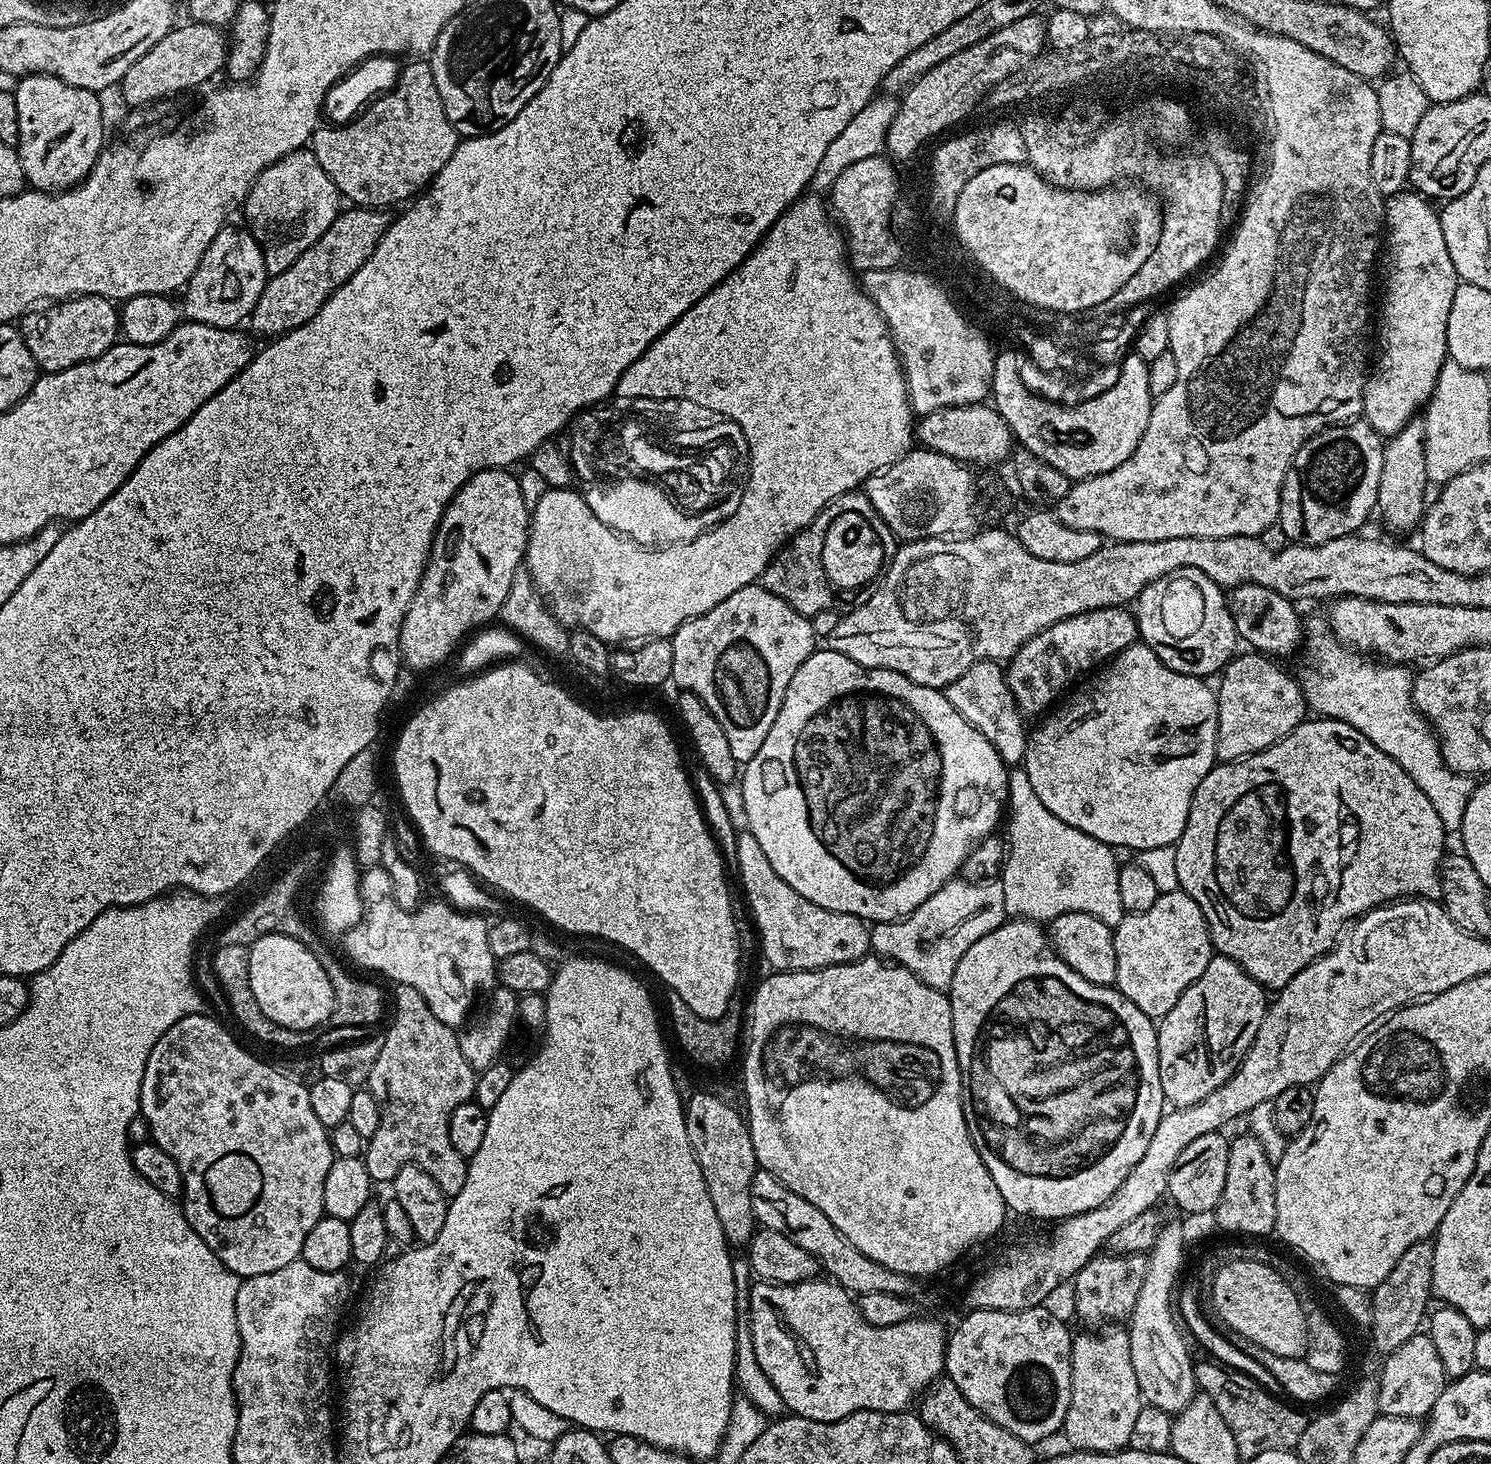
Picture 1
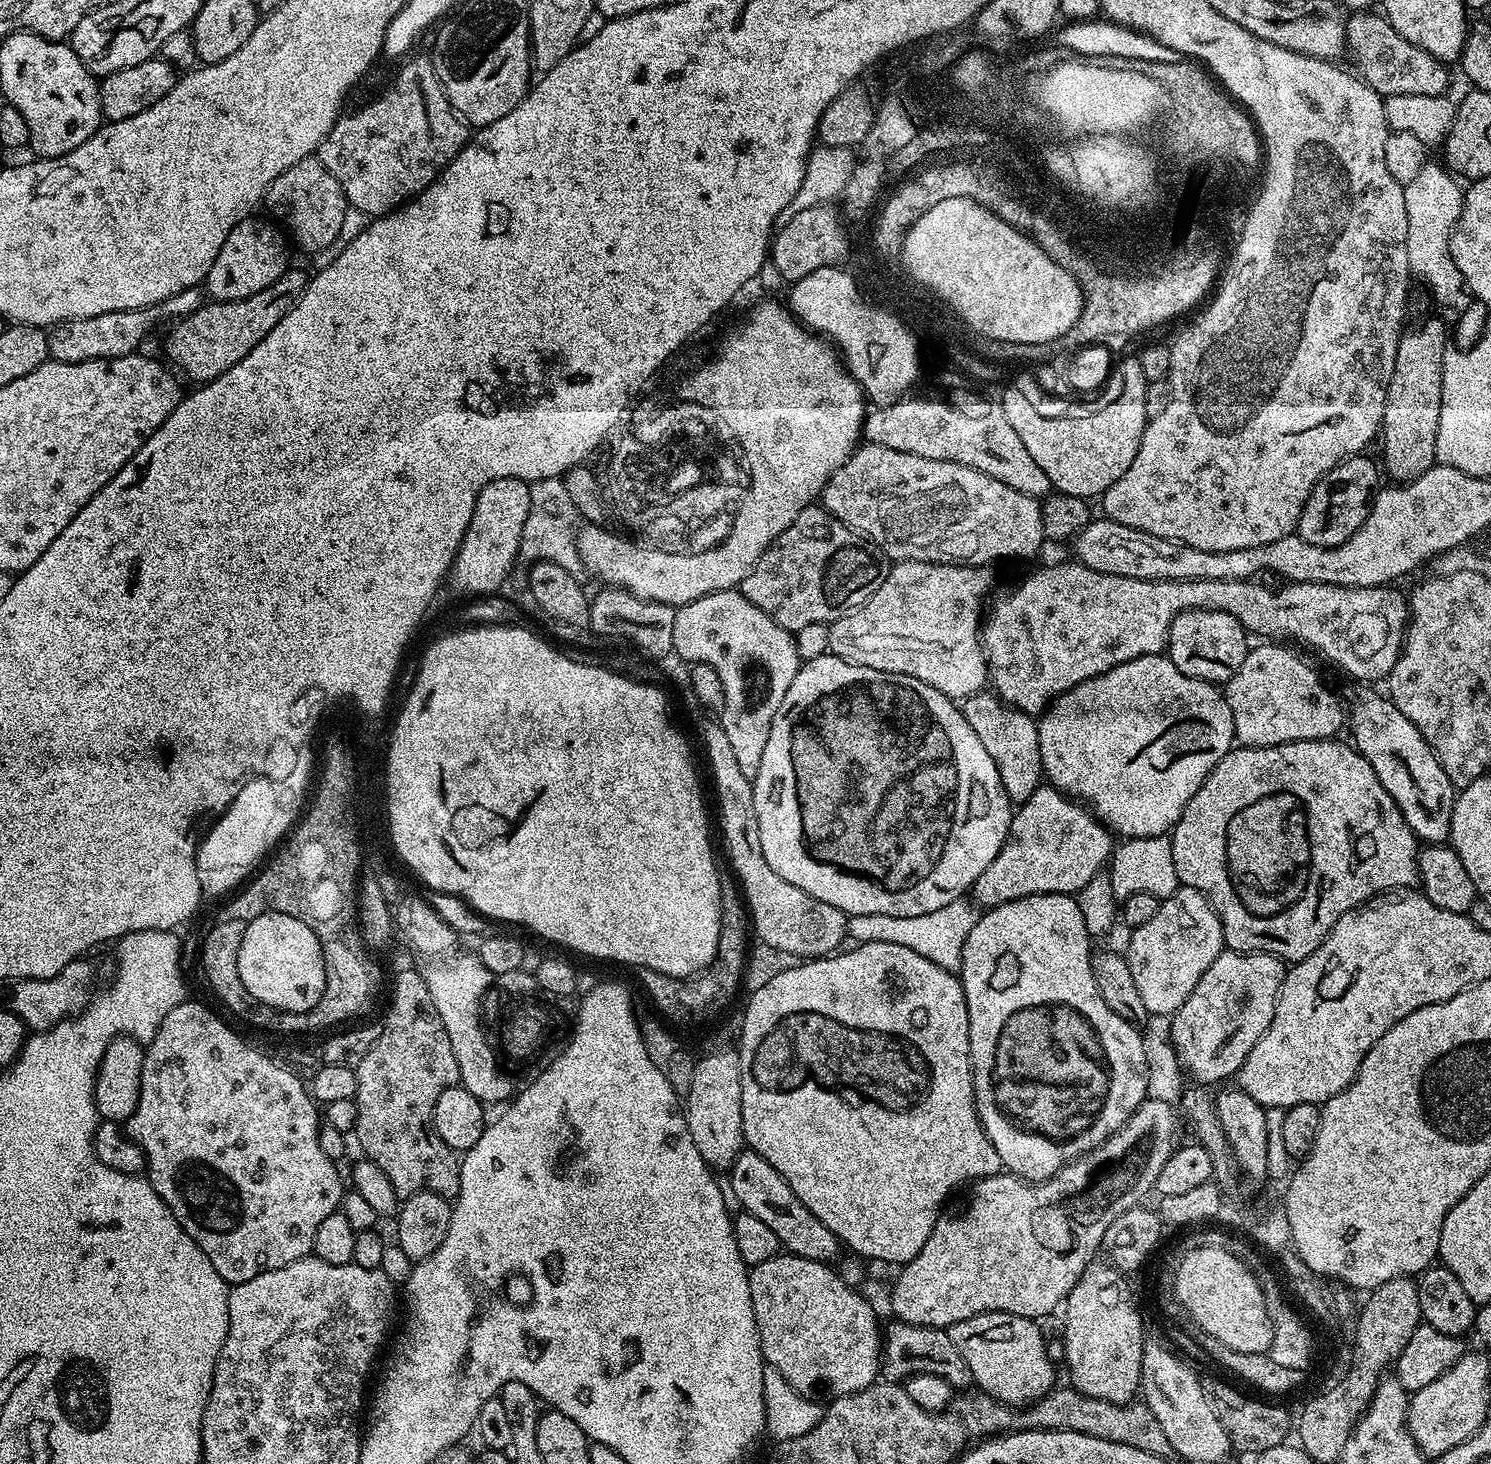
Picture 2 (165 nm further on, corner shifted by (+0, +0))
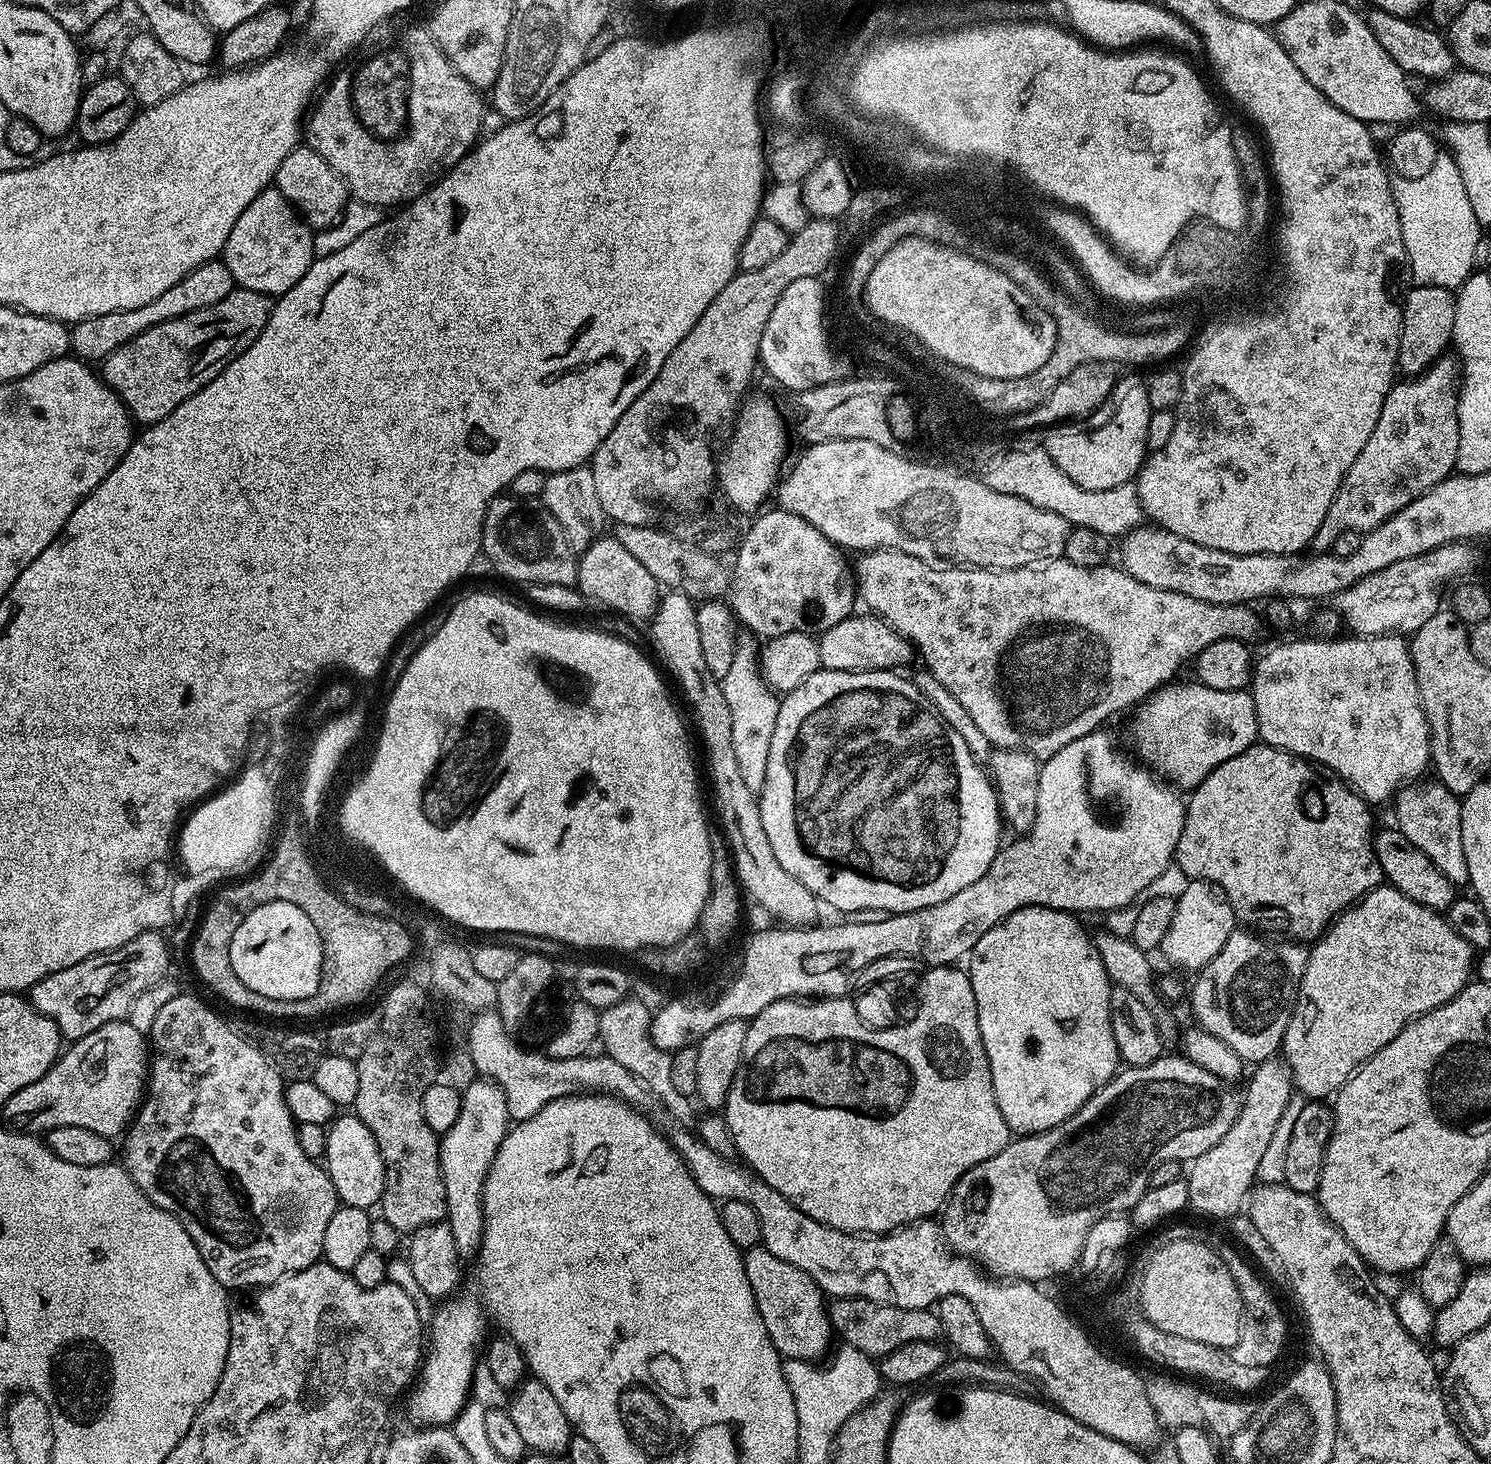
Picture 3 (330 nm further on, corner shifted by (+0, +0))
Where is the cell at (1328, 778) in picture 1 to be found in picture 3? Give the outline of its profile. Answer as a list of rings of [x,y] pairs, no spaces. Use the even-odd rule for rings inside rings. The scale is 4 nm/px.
[[[1257,742],[1252,747],[1242,750],[1242,754],[1234,754],[1234,758],[1219,764],[1197,788],[1191,789],[1189,796],[1192,797],[1187,797],[1186,800],[1184,825],[1182,834],[1178,838],[1174,863],[1187,874],[1189,880],[1208,880],[1215,884],[1230,902],[1237,921],[1245,929],[1255,930],[1260,934],[1279,934],[1296,942],[1312,942],[1323,936],[1328,925],[1341,912],[1352,907],[1361,896],[1374,888],[1381,887],[1384,871],[1376,857],[1374,827],[1372,828],[1373,809],[1368,801],[1348,787],[1330,769],[1322,768],[1303,756],[1295,756],[1272,748],[1269,744]]]

